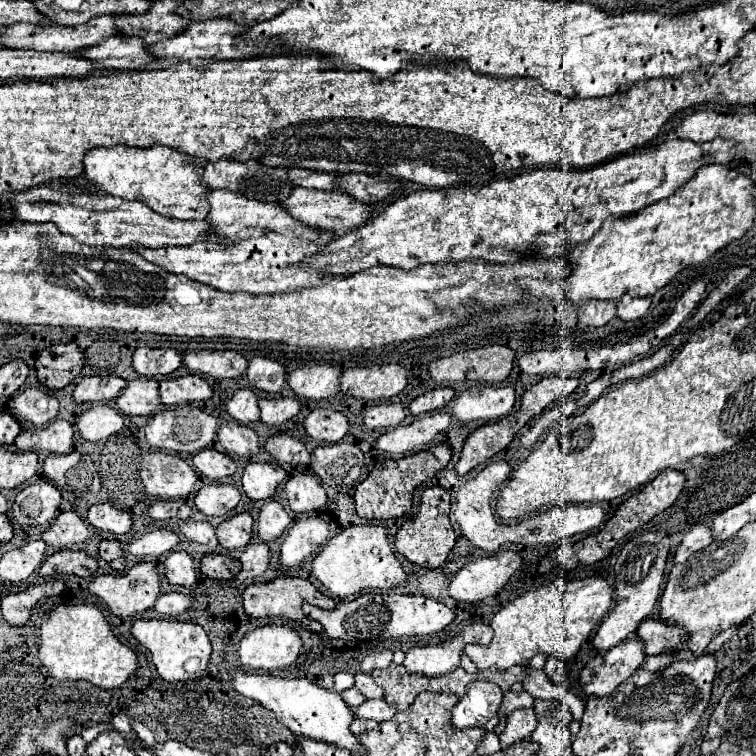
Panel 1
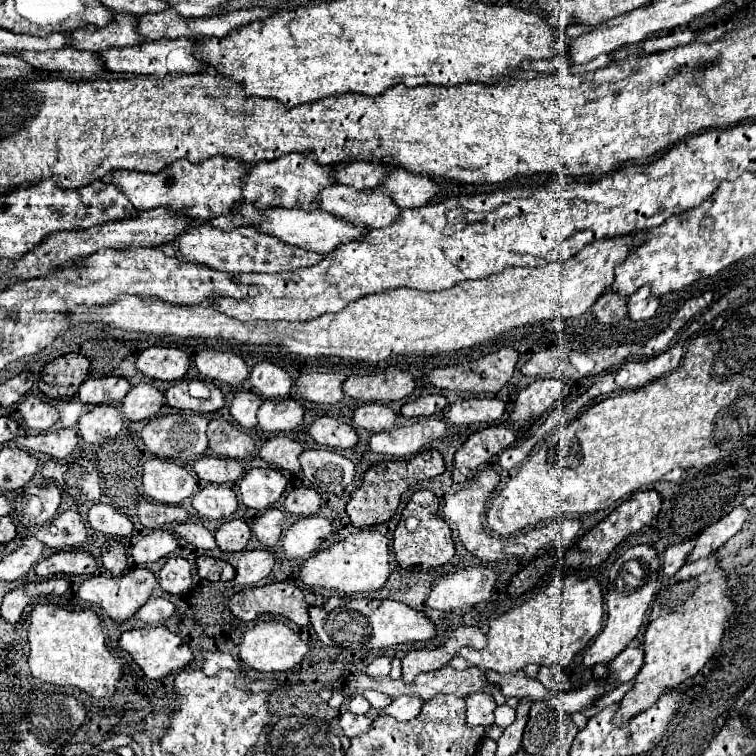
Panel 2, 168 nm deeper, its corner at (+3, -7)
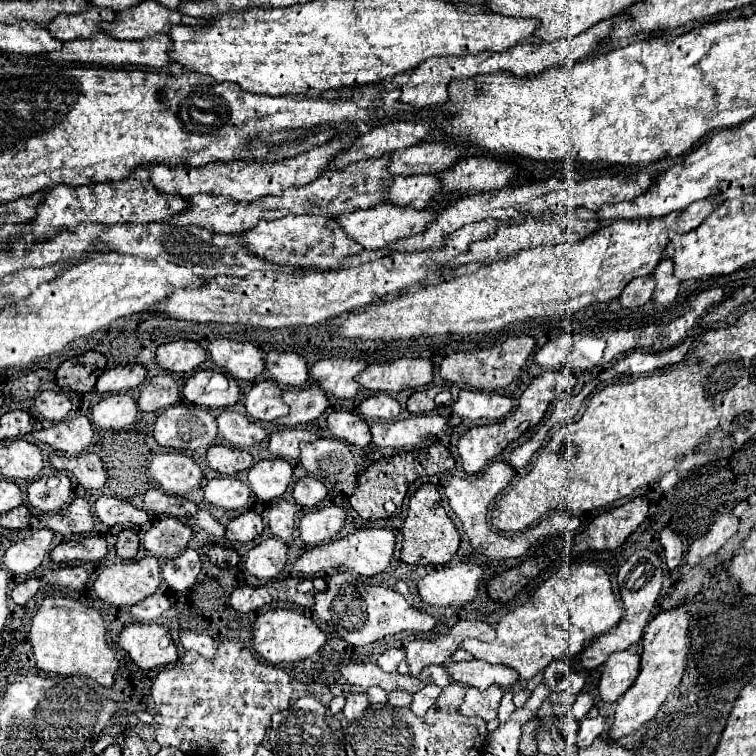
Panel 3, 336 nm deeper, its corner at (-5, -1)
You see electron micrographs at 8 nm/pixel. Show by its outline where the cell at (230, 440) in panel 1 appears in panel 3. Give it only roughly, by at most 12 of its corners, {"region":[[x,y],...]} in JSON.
{"region":[[231,409],[217,417],[219,437],[241,449],[267,437],[259,423]]}

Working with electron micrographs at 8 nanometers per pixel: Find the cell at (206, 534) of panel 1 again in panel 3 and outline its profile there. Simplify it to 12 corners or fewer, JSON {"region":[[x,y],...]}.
{"region":[[207,511],[195,513],[195,525],[217,539],[223,539],[225,525]]}

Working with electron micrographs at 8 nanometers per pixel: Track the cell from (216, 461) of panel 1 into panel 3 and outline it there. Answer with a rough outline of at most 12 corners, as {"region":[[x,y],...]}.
{"region":[[211,445],[207,463],[221,475],[253,465],[245,449]]}

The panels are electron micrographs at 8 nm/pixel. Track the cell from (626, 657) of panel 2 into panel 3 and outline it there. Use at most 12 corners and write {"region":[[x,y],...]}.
{"region":[[639,649],[613,653],[599,681],[605,703],[617,701],[639,675]]}

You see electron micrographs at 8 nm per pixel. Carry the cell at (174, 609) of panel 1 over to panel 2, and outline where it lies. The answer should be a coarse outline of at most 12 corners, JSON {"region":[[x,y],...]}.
{"region":[[151,597],[137,611],[141,621],[153,625],[171,617],[175,605],[165,597]]}

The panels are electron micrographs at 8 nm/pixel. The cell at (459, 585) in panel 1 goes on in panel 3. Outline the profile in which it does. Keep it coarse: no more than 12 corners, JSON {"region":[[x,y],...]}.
{"region":[[459,563],[425,575],[427,605],[465,605],[475,597],[479,565]]}

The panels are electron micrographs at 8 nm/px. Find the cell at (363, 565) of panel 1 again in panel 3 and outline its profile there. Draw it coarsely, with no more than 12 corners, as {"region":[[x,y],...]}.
{"region":[[363,529],[303,553],[295,571],[355,571],[389,567],[395,535]]}

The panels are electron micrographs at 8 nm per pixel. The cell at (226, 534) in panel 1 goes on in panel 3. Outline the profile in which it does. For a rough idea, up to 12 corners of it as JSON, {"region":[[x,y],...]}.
{"region":[[247,511],[227,525],[229,541],[247,543],[259,537],[263,521]]}

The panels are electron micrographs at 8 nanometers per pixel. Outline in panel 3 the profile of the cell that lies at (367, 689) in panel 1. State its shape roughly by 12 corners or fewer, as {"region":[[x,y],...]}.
{"region":[[397,689],[389,693],[393,707],[407,707],[411,697],[407,691]]}

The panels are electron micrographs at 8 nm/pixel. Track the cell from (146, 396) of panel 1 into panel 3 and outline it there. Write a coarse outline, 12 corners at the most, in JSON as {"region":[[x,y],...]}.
{"region":[[167,373],[147,379],[137,399],[141,411],[161,411],[179,401]]}

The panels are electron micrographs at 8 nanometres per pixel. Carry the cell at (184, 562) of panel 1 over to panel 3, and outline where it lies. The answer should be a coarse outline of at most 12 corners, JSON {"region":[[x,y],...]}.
{"region":[[185,549],[163,565],[169,589],[187,591],[195,583],[201,561]]}

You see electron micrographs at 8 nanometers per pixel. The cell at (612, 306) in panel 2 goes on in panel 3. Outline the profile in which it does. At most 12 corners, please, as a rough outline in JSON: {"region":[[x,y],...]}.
{"region":[[653,275],[633,279],[621,293],[623,307],[645,305],[655,289]]}

